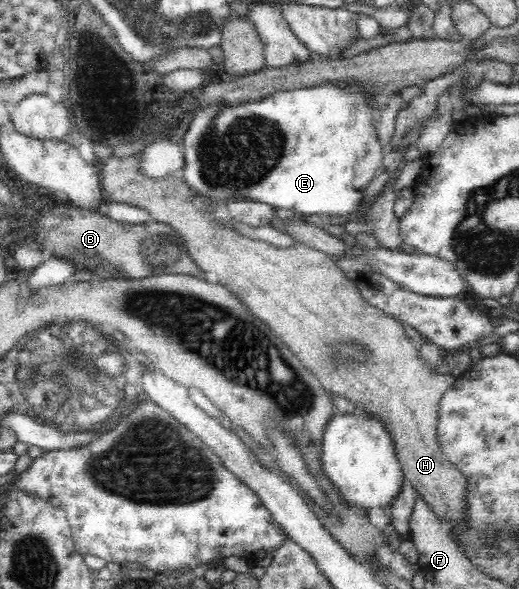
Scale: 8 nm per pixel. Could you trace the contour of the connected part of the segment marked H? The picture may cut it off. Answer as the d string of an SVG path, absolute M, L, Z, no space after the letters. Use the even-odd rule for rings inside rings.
M139 153L132 156L125 157L113 157L110 156L106 160L101 160L100 164L100 175L101 175L101 186L104 192L104 196L108 201L113 202L124 202L125 204L130 204L131 206L138 206L139 208L144 208L149 214L150 218L156 220L156 222L163 222L163 224L169 224L177 234L183 238L185 246L189 256L193 259L193 263L197 267L205 272L211 272L217 274L217 280L220 285L226 286L227 290L231 291L231 295L235 295L235 298L243 303L243 306L247 307L251 311L251 315L257 316L259 320L267 323L267 326L271 328L279 336L279 339L283 341L285 346L291 350L291 353L295 355L307 369L312 371L314 375L319 379L321 386L333 395L339 395L339 397L344 398L348 402L351 402L355 409L359 412L365 412L372 416L372 419L381 421L381 424L385 425L387 429L387 434L391 435L391 440L393 445L395 445L395 456L399 461L402 468L402 473L404 478L407 478L411 482L412 487L416 490L416 494L422 496L422 499L430 506L430 509L440 518L441 522L448 524L449 526L459 526L459 522L463 522L463 514L467 510L467 505L463 505L463 496L467 492L467 481L463 476L463 473L447 460L446 454L441 448L441 443L437 441L437 422L439 419L439 406L443 395L447 392L447 389L451 388L452 384L455 382L456 376L441 375L435 373L431 366L420 356L420 350L417 344L413 343L405 333L402 328L401 323L397 319L393 319L388 315L385 316L383 312L379 311L377 308L373 307L367 300L363 299L363 296L359 294L358 287L346 278L346 275L337 267L334 260L331 259L330 255L321 252L320 250L315 250L309 248L303 243L295 243L288 248L275 247L267 241L254 241L241 235L237 230L229 228L227 224L220 222L219 219L215 219L213 215L213 209L209 208L209 205L200 206L199 198L196 198L197 192L187 185L187 181L180 181L175 183L175 179L167 178L155 180L153 178L146 177L143 173L139 173ZM338 343L351 343L351 345L361 345L368 355L364 361L359 364L349 363L348 365L339 366L339 361L335 359L336 345Z

